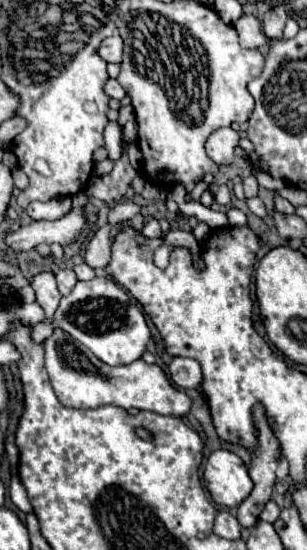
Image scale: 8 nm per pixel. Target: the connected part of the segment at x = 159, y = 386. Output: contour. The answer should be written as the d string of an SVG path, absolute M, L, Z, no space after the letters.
M55 330L51 338L43 342L45 346L45 368L51 378L53 390L59 402L67 408L99 408L99 406L121 406L139 408L165 416L185 416L191 408L191 398L171 386L165 372L157 364L145 364L135 360L127 366L107 366L101 362L87 346L75 342L63 330Z

